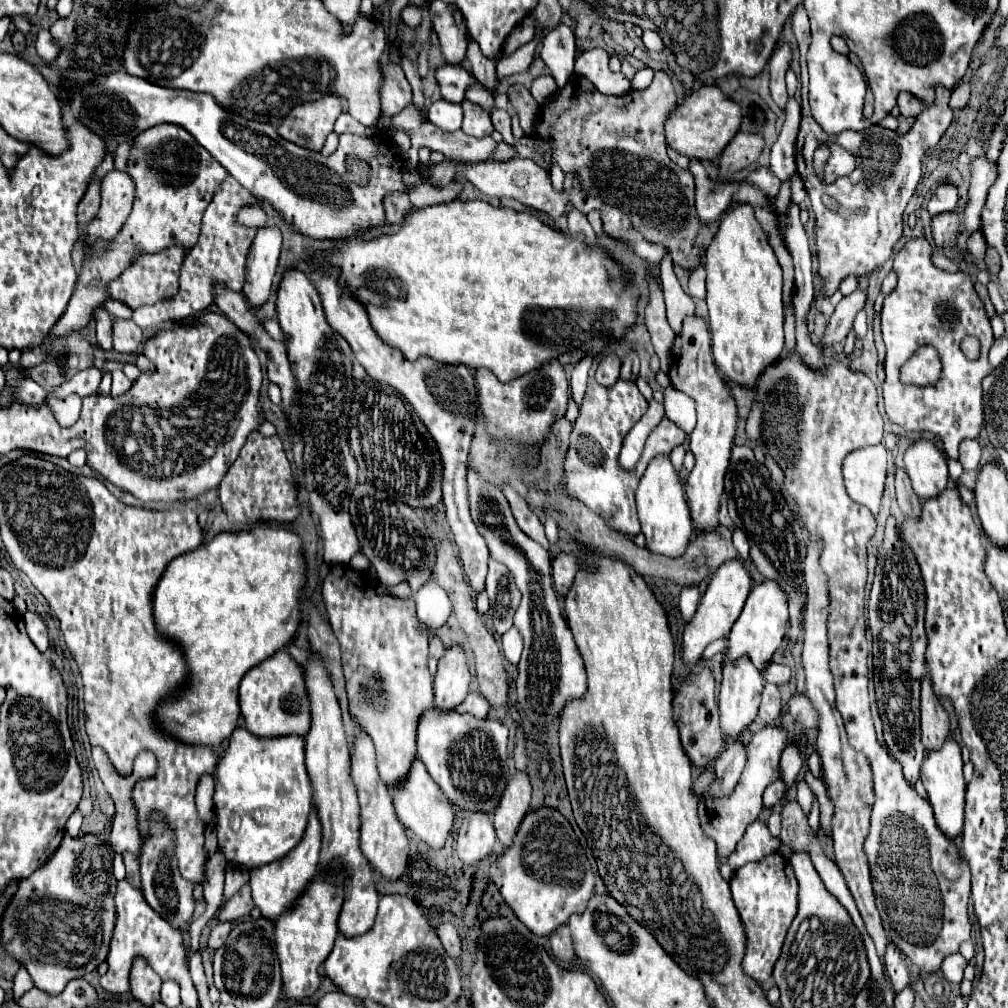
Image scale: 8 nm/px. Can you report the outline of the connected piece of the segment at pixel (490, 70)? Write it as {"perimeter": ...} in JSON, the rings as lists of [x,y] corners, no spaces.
{"perimeter":[[[468,42],[468,60],[470,60],[470,64],[472,64],[472,74],[478,78],[478,82],[484,86],[484,88],[488,88],[488,90],[492,90],[494,92],[494,88],[496,88],[496,58],[484,58],[484,54],[482,54],[482,50],[480,50],[480,46],[476,46],[476,42]]]}

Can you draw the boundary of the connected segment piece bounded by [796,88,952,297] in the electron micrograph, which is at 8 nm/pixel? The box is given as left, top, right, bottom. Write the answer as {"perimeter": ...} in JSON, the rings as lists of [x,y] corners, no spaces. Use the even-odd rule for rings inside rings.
{"perimeter":[[[938,88],[932,106],[915,118],[906,134],[876,124],[862,132],[844,132],[840,136],[828,136],[814,122],[806,98],[802,100],[796,164],[816,216],[816,258],[818,274],[824,281],[822,293],[826,297],[835,293],[846,276],[866,276],[892,258],[892,250],[902,238],[902,212],[914,196],[922,176],[922,160],[926,152],[940,142],[952,122],[948,98],[950,92]],[[828,142],[836,142],[856,156],[856,170],[832,184],[820,182],[812,164],[816,148]]]}

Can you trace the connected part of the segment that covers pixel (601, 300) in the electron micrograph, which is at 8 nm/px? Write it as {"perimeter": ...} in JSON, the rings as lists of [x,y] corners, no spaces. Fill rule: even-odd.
{"perimeter":[[[452,200],[446,204],[436,204],[436,206],[426,206],[426,208],[412,208],[408,212],[408,218],[398,224],[388,224],[384,222],[382,226],[376,226],[370,230],[370,234],[358,232],[350,238],[336,240],[334,248],[322,254],[314,256],[314,266],[320,270],[340,270],[338,276],[338,286],[342,292],[348,292],[356,296],[358,302],[366,308],[366,314],[370,318],[372,328],[380,336],[382,342],[388,346],[400,350],[408,360],[416,360],[422,356],[436,358],[438,362],[444,364],[464,364],[468,368],[486,368],[500,382],[510,382],[512,378],[520,378],[528,370],[534,370],[552,358],[560,360],[564,366],[566,364],[576,364],[584,354],[598,356],[612,338],[620,338],[630,324],[636,320],[636,298],[638,292],[634,288],[628,288],[628,284],[622,278],[620,268],[610,260],[608,254],[604,254],[598,248],[586,248],[582,246],[582,240],[572,240],[570,236],[554,230],[552,226],[542,224],[536,216],[526,214],[526,212],[514,212],[510,208],[494,208],[488,202],[460,202]]]}

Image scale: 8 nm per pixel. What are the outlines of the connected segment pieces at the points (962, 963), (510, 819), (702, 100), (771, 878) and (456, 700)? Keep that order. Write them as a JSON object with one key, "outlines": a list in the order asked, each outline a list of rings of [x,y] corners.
{"outlines":[[[[954,954],[954,956],[948,956],[948,958],[942,962],[942,974],[944,974],[952,984],[960,984],[966,966],[968,966],[968,962],[962,958],[962,954]]],[[[514,770],[508,778],[500,804],[494,810],[494,828],[502,846],[510,846],[512,838],[520,826],[520,820],[528,812],[532,798],[532,784],[526,772]]],[[[702,86],[696,92],[690,92],[682,104],[678,104],[666,118],[666,144],[688,156],[690,160],[712,160],[724,146],[734,138],[740,128],[740,106],[720,92],[716,86]]],[[[777,851],[760,862],[750,862],[736,870],[730,880],[730,890],[748,934],[748,950],[742,966],[746,974],[752,976],[756,982],[766,982],[772,976],[774,962],[780,956],[786,930],[796,916],[798,884],[794,878],[794,870],[790,868],[790,862]]],[[[452,644],[438,660],[438,672],[434,678],[436,706],[440,710],[452,710],[466,698],[468,686],[470,668],[466,662],[466,652],[460,644]]]]}

